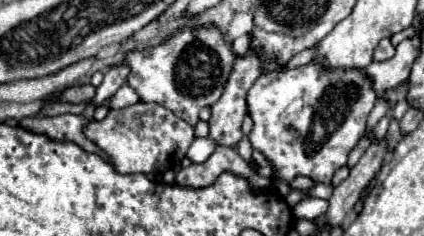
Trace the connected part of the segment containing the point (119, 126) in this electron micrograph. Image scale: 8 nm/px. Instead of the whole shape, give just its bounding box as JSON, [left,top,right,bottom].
[84,102,194,174]

